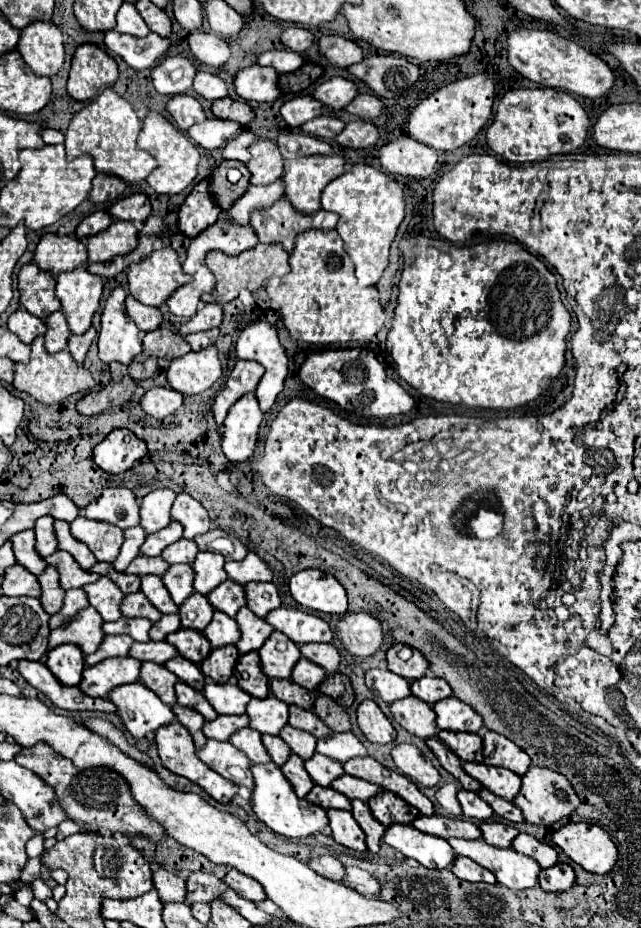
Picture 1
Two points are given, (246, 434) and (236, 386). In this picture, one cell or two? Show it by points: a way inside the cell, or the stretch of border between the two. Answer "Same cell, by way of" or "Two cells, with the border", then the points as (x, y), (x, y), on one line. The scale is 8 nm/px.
Two cells, with the border (222, 429), (231, 406), (241, 396), (254, 391)

